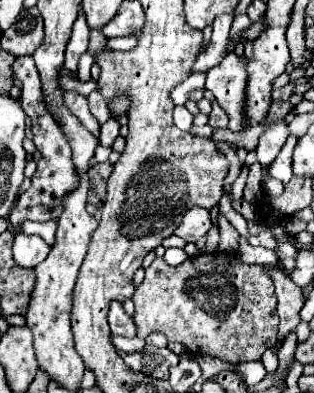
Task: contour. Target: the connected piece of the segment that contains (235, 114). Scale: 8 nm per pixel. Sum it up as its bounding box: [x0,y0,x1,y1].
[206,53,246,131]

